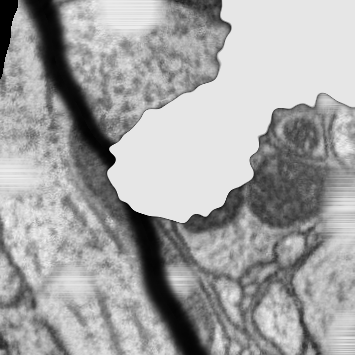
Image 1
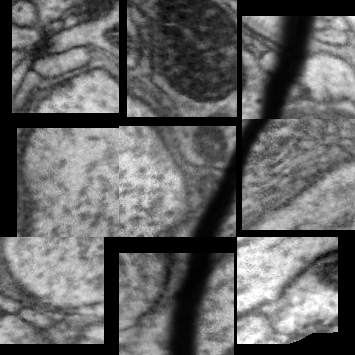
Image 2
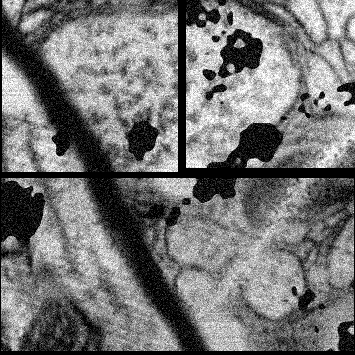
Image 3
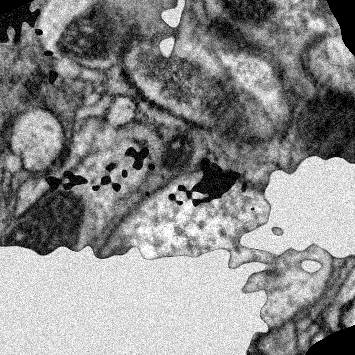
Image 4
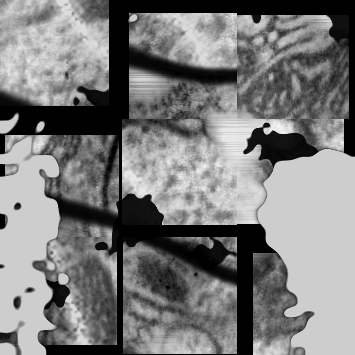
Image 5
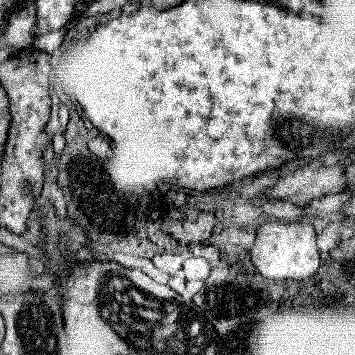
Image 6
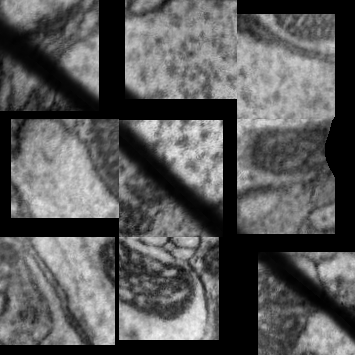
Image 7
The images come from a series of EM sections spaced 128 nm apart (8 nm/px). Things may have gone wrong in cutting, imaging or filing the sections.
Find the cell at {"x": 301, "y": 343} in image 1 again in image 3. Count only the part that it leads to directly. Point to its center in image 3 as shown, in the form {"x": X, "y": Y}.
{"x": 276, "y": 290}

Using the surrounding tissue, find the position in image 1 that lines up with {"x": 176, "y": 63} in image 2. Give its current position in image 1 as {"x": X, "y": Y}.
{"x": 285, "y": 166}

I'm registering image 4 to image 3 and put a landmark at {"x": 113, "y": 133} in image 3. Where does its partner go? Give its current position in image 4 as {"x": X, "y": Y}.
{"x": 234, "y": 222}

